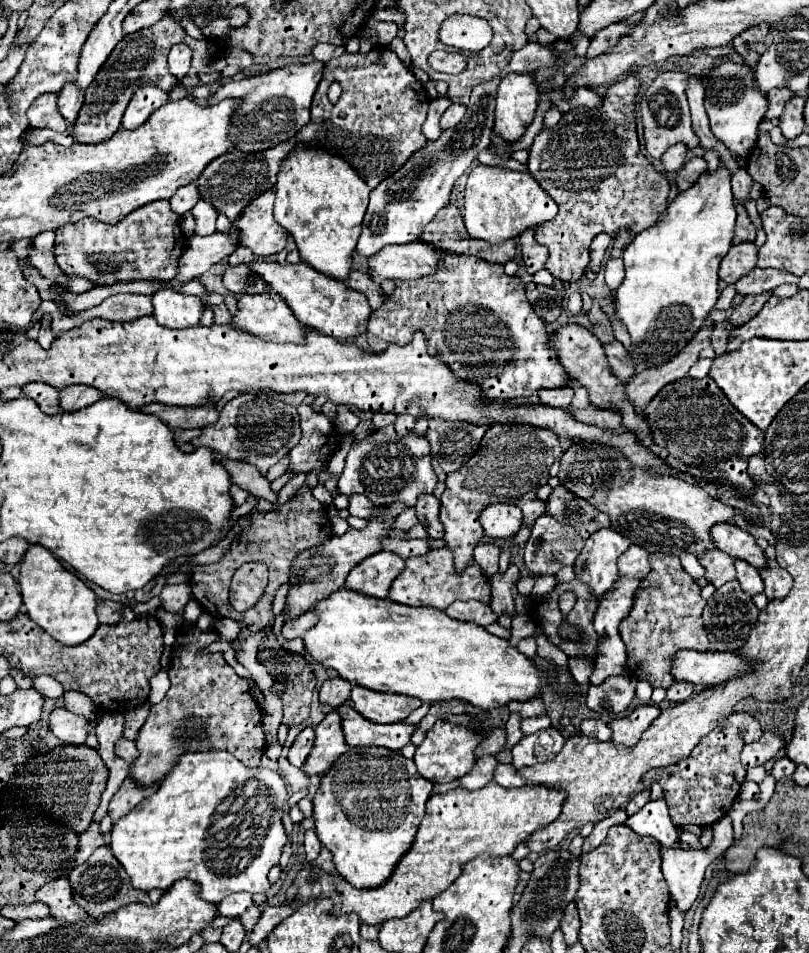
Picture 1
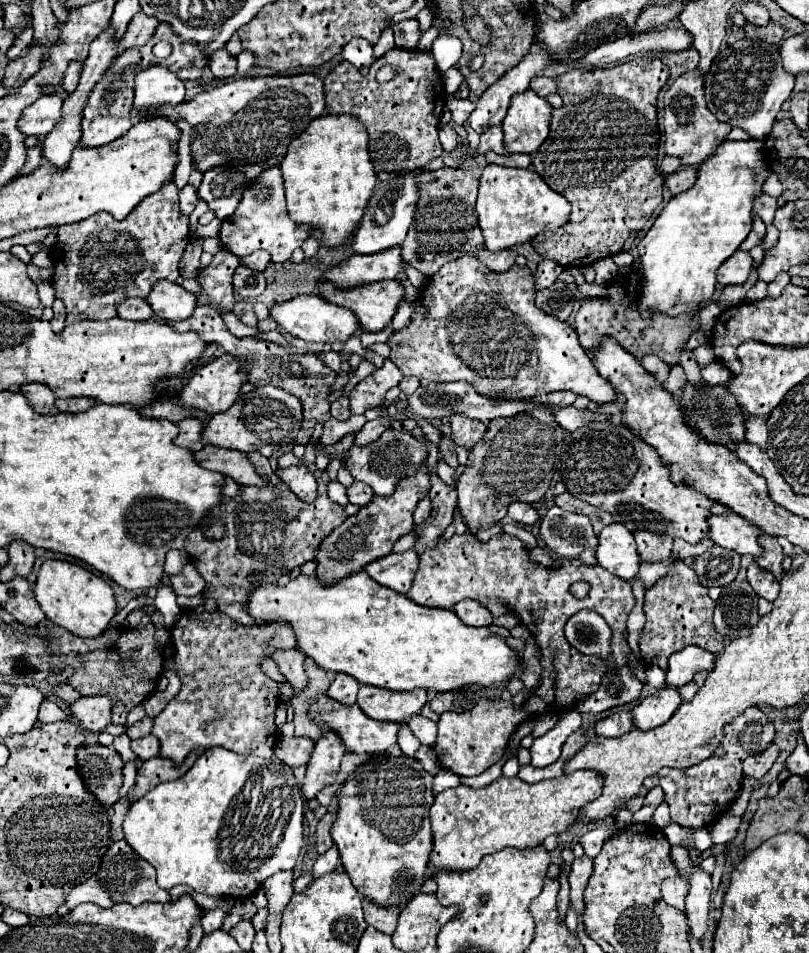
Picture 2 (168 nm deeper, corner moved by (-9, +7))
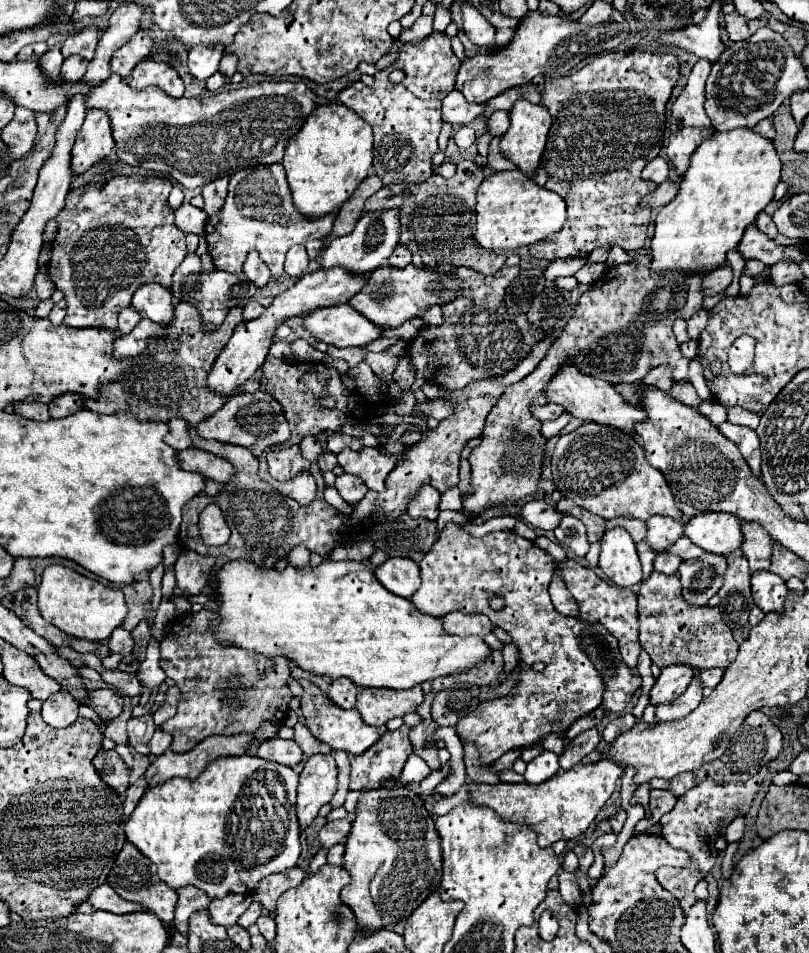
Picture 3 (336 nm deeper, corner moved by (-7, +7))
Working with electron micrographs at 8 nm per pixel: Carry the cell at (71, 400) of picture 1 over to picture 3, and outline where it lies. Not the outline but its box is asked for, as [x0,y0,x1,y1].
[49,393,85,419]

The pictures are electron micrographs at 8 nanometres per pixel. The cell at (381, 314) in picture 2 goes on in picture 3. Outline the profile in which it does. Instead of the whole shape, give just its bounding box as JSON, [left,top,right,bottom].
[349,265,459,327]

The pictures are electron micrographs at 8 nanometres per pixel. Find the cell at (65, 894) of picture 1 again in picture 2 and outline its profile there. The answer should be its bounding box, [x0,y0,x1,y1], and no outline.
[65,877,115,909]

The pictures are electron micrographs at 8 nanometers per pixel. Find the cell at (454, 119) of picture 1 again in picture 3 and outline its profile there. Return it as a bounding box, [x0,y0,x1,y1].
[443,91,485,125]

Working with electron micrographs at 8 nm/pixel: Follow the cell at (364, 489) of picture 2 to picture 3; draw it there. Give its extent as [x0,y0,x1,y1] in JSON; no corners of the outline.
[335,473,367,505]

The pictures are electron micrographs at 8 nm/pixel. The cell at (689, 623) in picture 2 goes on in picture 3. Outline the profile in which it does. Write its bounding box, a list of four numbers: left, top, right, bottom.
[639,571,739,671]

